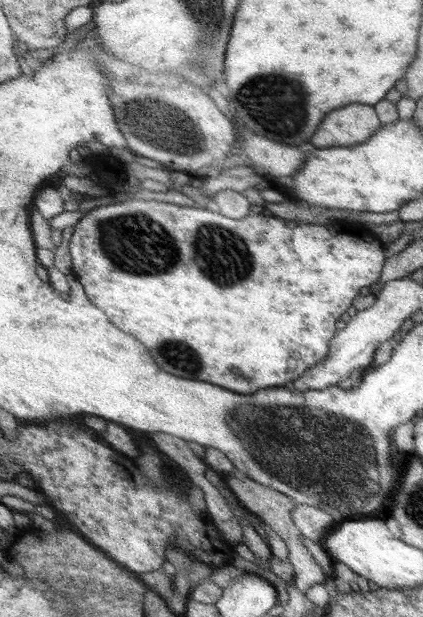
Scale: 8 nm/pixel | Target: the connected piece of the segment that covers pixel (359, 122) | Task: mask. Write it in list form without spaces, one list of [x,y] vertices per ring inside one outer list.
[[[349,104],[325,118],[313,142],[317,148],[360,146],[369,142],[383,128],[375,106]]]

